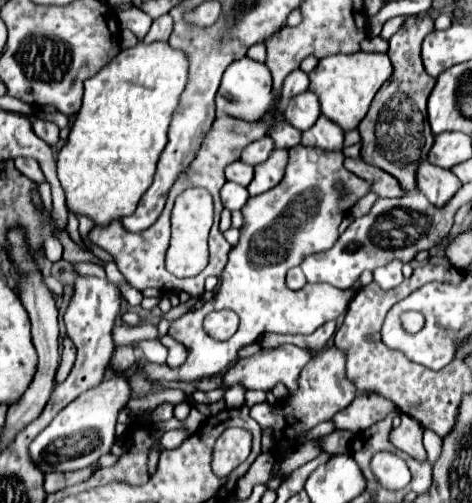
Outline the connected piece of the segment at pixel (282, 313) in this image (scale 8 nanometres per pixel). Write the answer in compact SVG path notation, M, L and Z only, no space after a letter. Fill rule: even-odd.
M293 146L289 150L289 164L283 180L265 194L253 196L245 202L243 226L239 242L229 252L229 262L221 274L221 288L217 294L197 310L181 316L185 326L185 346L191 348L185 364L169 368L167 364L145 361L138 373L157 382L199 382L221 374L237 362L237 352L257 342L267 332L277 334L311 334L329 320L337 320L347 311L356 291L340 290L327 283L306 284L301 290L289 290L285 284L287 270L299 266L307 254L329 250L339 238L339 224L349 214L359 198L371 192L369 184L343 168L343 152L329 152L305 146ZM341 180L347 186L347 196L339 196L333 184ZM211 310L233 310L241 324L237 334L227 342L213 340L203 330L203 318Z

